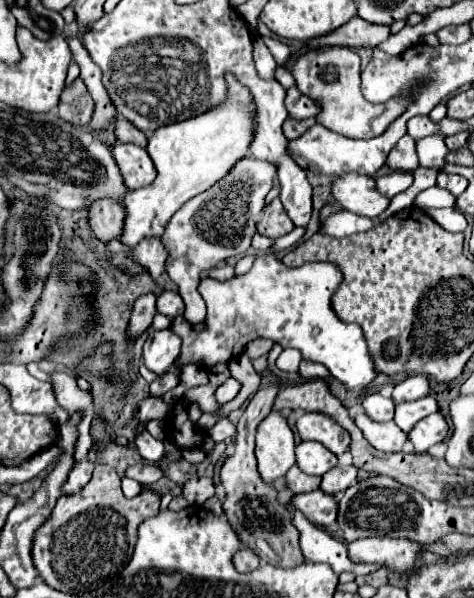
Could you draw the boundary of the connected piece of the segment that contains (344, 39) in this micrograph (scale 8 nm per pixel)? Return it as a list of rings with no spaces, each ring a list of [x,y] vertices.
[[[352,17],[348,23],[344,23],[344,27],[338,27],[336,31],[332,31],[332,35],[322,35],[322,39],[310,39],[304,49],[290,55],[284,69],[292,69],[292,65],[296,63],[298,57],[302,57],[306,51],[312,51],[318,47],[326,47],[326,45],[346,45],[346,47],[354,47],[354,49],[356,47],[376,47],[378,43],[386,41],[388,37],[390,37],[390,27],[372,25],[368,21],[364,23],[364,19],[360,19],[360,17]]]

